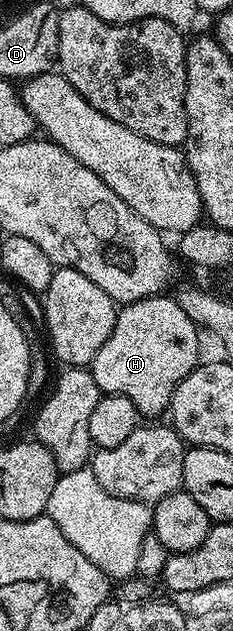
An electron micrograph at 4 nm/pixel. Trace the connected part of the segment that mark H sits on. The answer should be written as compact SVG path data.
M162 293L147 299L136 299L134 303L124 304L117 312L111 337L103 341L103 349L95 353L91 370L95 385L106 395L122 395L135 405L138 416L162 415L169 410L169 402L183 377L187 377L199 365L197 354L201 351L201 339L197 336L199 327L194 324L173 297Z

